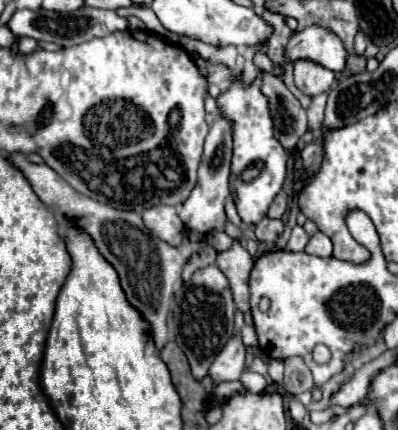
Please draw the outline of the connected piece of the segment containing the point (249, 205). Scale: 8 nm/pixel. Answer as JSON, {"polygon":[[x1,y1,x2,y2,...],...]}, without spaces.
{"polygon":[[241,78,231,86,229,92,221,94,217,100,225,118,233,122,233,160,231,160,231,196,235,200,237,212,243,224,251,226,261,222,267,214,269,204,281,190,287,172,287,154,273,136,273,120,269,116,267,98,259,92,259,78,245,88]]}

